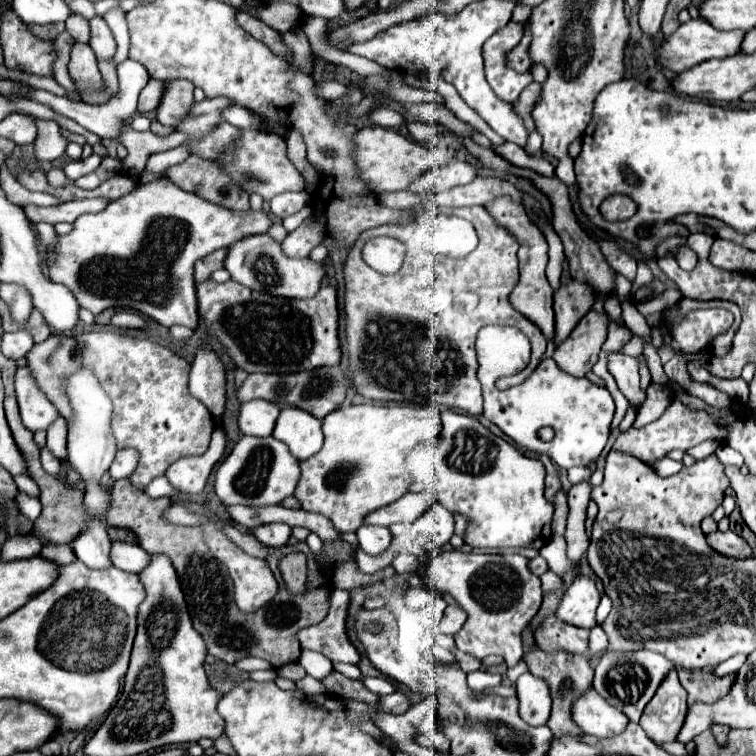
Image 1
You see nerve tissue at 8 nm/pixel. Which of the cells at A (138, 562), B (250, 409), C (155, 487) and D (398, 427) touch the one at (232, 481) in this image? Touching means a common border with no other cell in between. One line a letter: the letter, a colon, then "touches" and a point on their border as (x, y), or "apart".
A: apart
B: touches (257, 436)
C: apart
D: touches (299, 478)

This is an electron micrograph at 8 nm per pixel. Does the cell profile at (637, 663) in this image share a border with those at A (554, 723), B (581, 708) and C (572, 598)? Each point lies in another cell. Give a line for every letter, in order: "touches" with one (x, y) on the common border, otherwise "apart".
A: touches (593, 676)
B: touches (610, 703)
C: apart

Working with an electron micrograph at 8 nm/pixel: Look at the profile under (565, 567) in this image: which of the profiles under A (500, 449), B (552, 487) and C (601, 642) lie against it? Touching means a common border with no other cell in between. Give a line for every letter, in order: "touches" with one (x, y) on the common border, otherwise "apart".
A: touches (546, 543)
B: apart
C: apart

